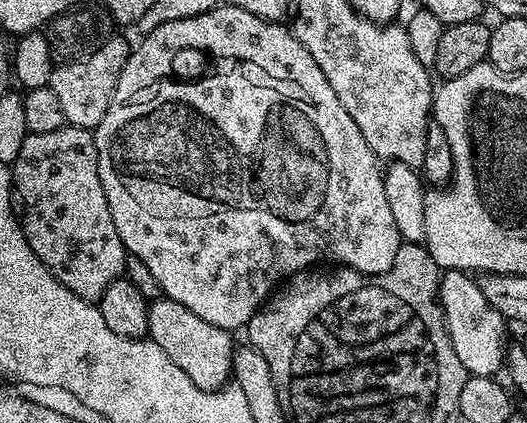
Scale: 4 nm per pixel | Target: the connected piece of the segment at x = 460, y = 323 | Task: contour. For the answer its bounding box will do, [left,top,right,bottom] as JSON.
[437,270,507,376]

